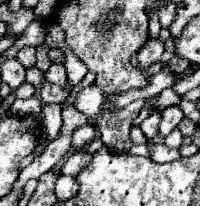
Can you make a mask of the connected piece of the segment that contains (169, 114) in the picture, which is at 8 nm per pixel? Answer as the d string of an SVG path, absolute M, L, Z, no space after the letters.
M167 107L161 111L161 125L159 125L159 135L161 137L167 137L175 127L177 123L183 119L183 111L179 107Z

